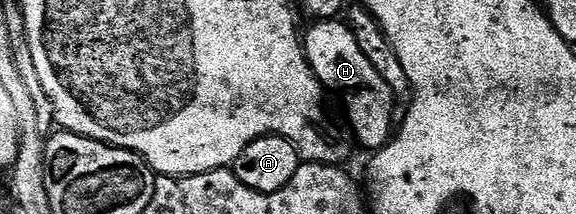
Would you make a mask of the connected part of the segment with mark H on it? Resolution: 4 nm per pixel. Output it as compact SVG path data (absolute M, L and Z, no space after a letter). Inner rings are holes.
M330 19L310 24L309 34L304 34L303 48L305 58L309 60L314 75L321 81L321 88L330 98L337 100L343 116L349 120L349 129L353 132L352 140L362 145L368 151L382 149L391 140L391 129L389 133L389 96L391 90L385 84L385 80L375 71L371 59L359 51L359 43L355 43L355 35L349 30L348 24L341 19Z

